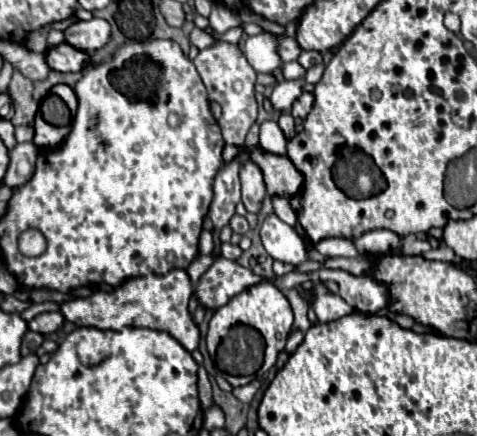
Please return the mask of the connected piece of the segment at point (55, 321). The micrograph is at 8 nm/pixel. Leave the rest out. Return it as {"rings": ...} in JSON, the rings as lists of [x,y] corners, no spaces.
{"rings":[[[44,312],[44,314],[38,314],[36,318],[32,318],[28,322],[28,328],[32,332],[38,332],[38,334],[52,334],[56,332],[64,322],[64,316],[60,312]]]}

